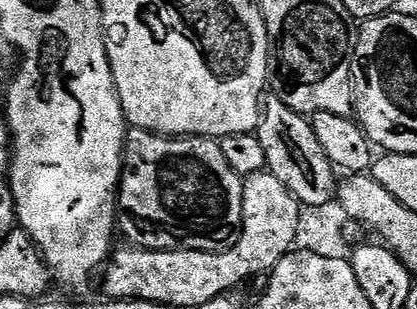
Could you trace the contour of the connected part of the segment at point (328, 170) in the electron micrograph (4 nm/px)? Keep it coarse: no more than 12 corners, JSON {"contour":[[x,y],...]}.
{"contour":[[262,105],[267,172],[301,206],[337,200],[337,170],[311,120]]}

